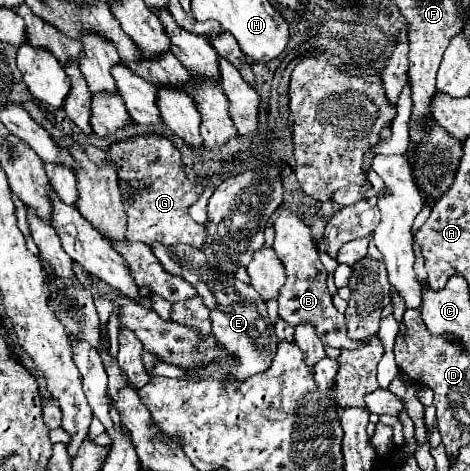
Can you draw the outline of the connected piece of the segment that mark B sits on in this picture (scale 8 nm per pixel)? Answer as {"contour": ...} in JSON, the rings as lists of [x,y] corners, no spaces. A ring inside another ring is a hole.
{"contour":[[[279,208],[275,218],[275,242],[273,248],[283,262],[287,270],[287,282],[279,290],[279,316],[287,320],[291,326],[309,322],[315,326],[319,338],[323,344],[331,344],[331,347],[353,349],[360,345],[360,341],[353,341],[347,338],[347,324],[345,316],[339,314],[331,302],[331,294],[327,290],[327,270],[319,260],[317,244],[311,236],[309,226],[291,212],[289,208]]]}

